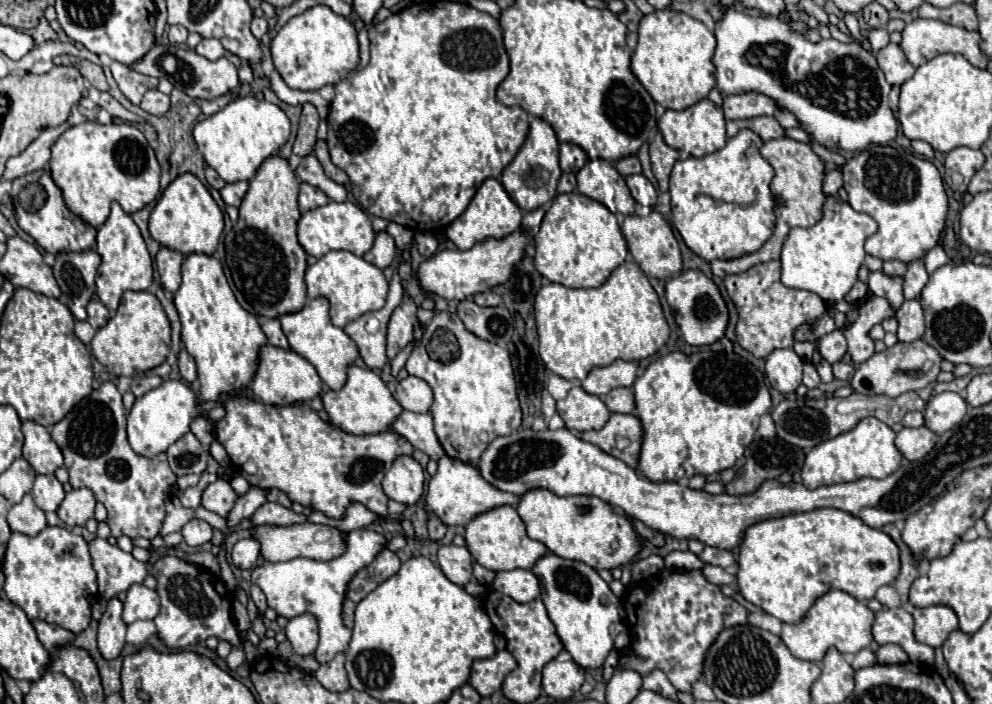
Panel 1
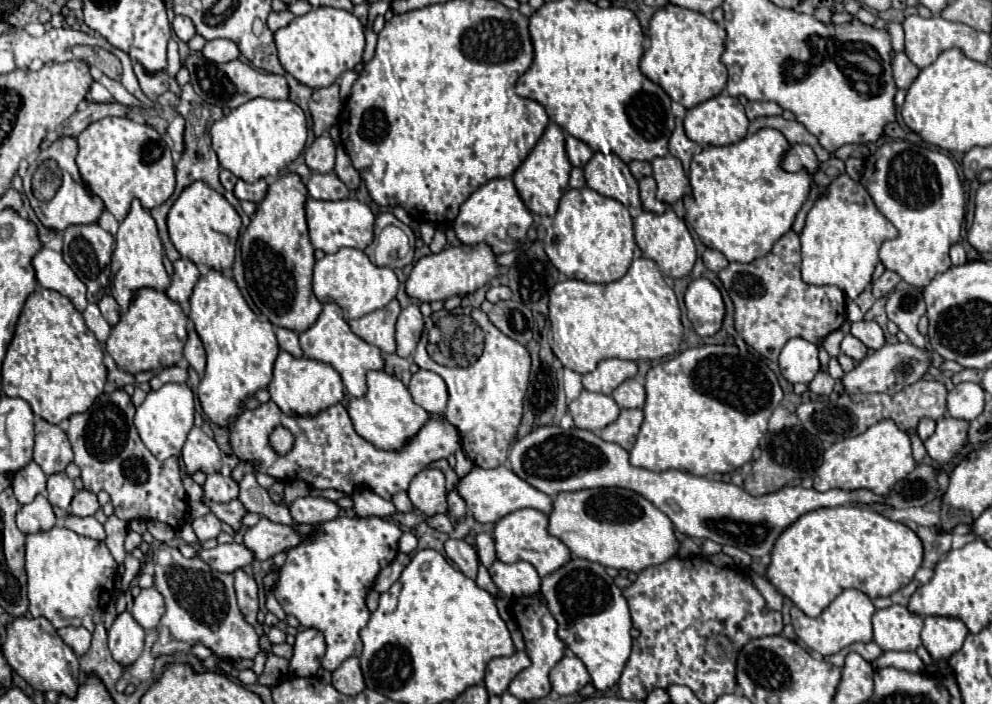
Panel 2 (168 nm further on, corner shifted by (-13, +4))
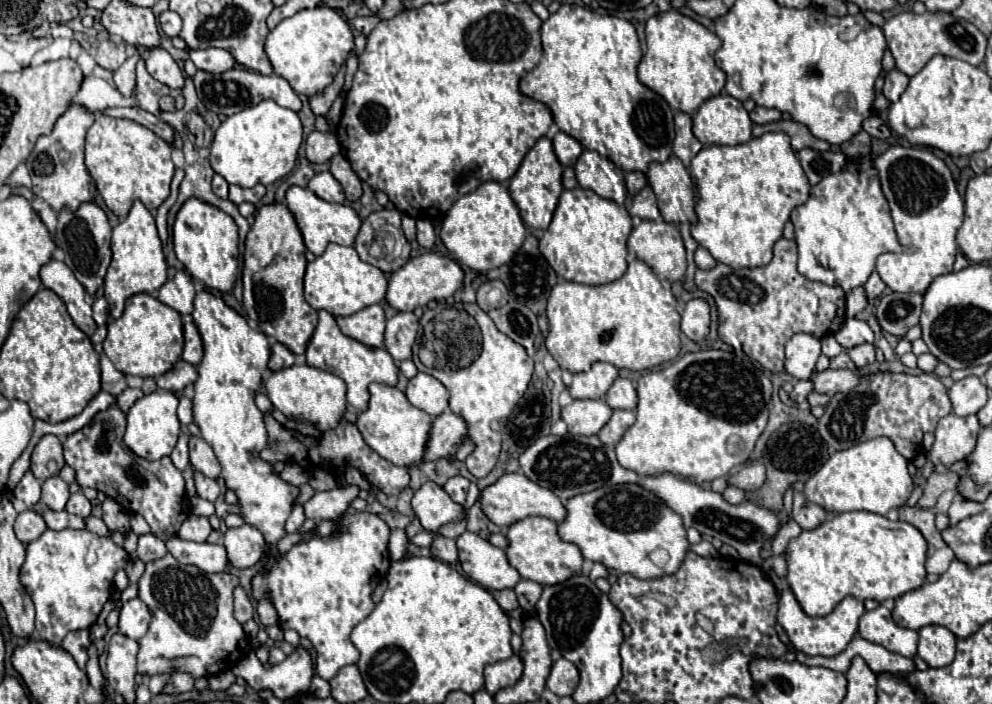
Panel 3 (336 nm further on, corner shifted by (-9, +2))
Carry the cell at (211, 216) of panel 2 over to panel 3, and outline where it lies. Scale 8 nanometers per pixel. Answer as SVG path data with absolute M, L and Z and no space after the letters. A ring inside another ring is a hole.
M185 201L177 211L173 223L173 245L177 259L185 265L187 273L195 279L201 279L211 291L231 291L237 279L237 225L221 209L213 209L213 205L205 205L205 201Z

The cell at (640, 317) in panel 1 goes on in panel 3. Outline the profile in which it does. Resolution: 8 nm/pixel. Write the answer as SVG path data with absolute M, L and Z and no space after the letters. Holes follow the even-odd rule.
M633 259L625 275L607 285L591 287L591 285L581 285L573 281L561 281L551 289L549 303L547 303L547 319L549 319L549 335L545 339L547 351L559 363L561 369L567 369L571 373L589 371L595 361L607 361L615 365L617 369L631 369L631 371L651 369L679 355L681 317L675 309L675 303L677 301L673 293L663 289L657 275L641 259Z

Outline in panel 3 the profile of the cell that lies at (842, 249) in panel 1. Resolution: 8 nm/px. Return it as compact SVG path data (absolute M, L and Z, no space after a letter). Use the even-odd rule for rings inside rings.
M873 157L849 161L843 171L811 187L809 199L791 213L799 247L799 273L811 281L851 291L863 285L875 269L875 259L885 251L901 251L889 205L883 197Z

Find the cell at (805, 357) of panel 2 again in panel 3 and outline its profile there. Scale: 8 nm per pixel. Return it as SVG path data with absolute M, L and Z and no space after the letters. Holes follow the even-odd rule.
M807 333L793 335L785 345L785 373L795 379L809 379L821 355L821 341Z

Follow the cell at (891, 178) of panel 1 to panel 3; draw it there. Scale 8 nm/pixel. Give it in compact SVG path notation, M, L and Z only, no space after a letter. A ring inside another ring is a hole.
M891 145L873 165L879 173L879 183L901 243L899 253L877 257L877 273L893 291L925 293L937 275L953 271L957 255L955 233L963 223L963 199L945 161L929 149Z

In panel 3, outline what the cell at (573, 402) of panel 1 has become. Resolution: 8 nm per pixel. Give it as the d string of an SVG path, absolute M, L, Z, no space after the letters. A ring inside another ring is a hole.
M575 399L571 405L561 409L561 419L573 435L597 435L609 421L611 413L613 409L603 399Z

